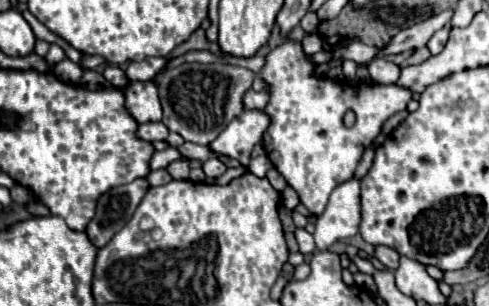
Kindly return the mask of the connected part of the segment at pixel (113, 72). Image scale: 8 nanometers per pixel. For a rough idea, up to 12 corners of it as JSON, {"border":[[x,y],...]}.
{"border":[[106,66],[102,76],[114,88],[126,88],[120,66]]}

